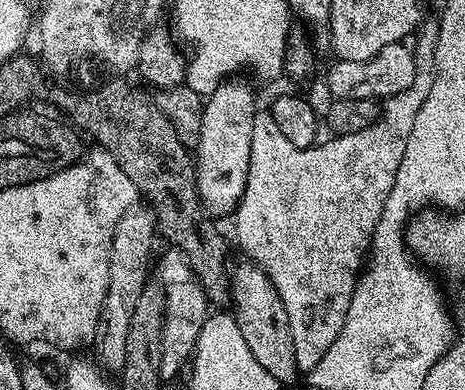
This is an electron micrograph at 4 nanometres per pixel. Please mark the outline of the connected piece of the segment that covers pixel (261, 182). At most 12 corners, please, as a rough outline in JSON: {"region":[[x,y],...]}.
{"region":[[411,88],[363,132],[295,148],[253,121],[237,242],[287,308],[298,371],[347,319],[407,136]]}

